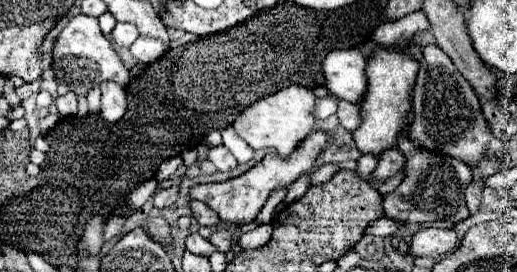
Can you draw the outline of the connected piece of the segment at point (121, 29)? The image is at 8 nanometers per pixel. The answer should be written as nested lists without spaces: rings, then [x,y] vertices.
[[[116,23],[114,31],[112,31],[112,41],[118,47],[130,47],[138,37],[138,29],[132,23]]]

